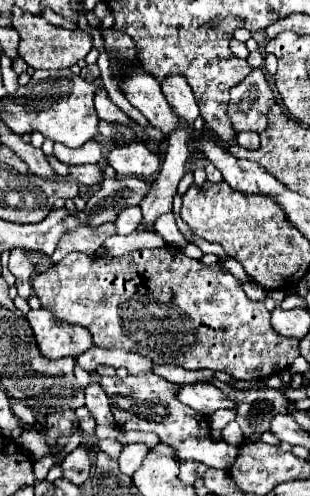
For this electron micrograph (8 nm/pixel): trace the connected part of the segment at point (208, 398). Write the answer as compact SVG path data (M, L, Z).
M212 382L180 384L176 398L186 406L194 408L196 412L208 416L212 416L220 408L236 408L236 404L230 398L226 398L226 394L220 392Z

